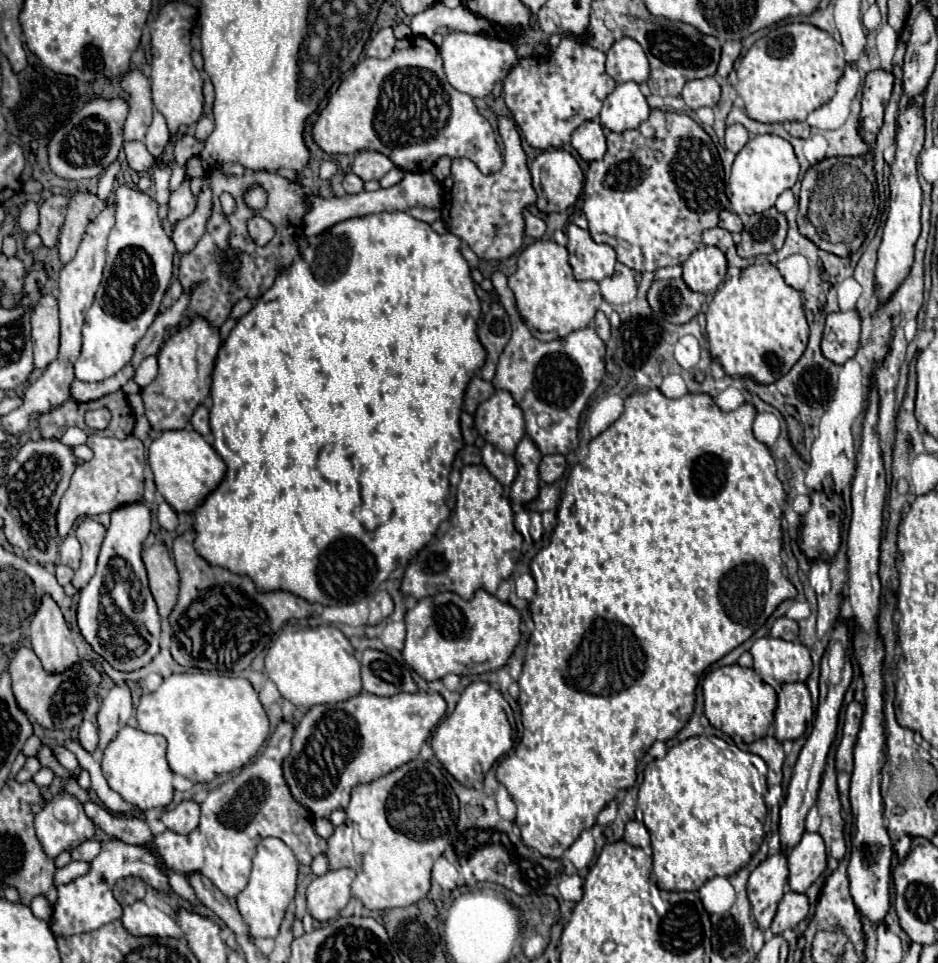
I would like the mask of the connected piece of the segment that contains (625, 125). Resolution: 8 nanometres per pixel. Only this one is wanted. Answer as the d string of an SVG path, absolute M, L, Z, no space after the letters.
M628 81L618 83L616 89L606 97L604 107L600 111L600 123L610 131L620 133L636 129L648 119L648 115L650 107L646 103L646 97L634 81Z

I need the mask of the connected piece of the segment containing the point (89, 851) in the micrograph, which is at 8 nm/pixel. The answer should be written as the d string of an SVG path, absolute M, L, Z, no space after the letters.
M95 839L85 841L71 851L72 860L91 862L100 852L101 843Z

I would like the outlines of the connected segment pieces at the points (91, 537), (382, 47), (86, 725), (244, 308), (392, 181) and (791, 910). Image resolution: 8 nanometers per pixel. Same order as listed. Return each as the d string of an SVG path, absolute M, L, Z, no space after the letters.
M86 519L78 525L76 537L82 545L82 563L80 563L80 567L78 567L78 571L72 579L72 585L76 589L82 589L96 571L96 559L98 559L98 553L100 553L100 545L106 537L106 529L98 521Z
M390 27L380 29L380 31L372 37L372 41L368 43L366 55L368 55L368 57L376 57L376 59L386 59L386 57L394 51L394 43L396 43L396 37L394 37L392 29L390 29Z
M82 721L82 725L78 727L78 741L88 753L94 753L98 745L98 727L90 721Z
M244 297L244 299L240 299L236 305L234 305L234 309L232 309L232 313L230 313L230 317L234 317L234 319L240 319L242 315L246 315L248 311L250 311L250 307L254 305L254 301L250 299L250 297Z
M394 167L394 169L390 169L390 171L380 179L380 185L382 185L384 189L386 189L386 187L392 187L392 185L396 185L402 177L404 177L404 171L398 169L398 167Z
M794 891L784 893L778 905L778 911L774 915L774 921L770 925L772 933L780 935L784 929L796 927L808 915L808 909L810 909L810 903L804 893L794 893Z

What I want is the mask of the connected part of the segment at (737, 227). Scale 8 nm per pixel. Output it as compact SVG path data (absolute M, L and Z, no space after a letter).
M722 211L722 213L720 213L720 223L718 223L718 227L726 229L726 231L730 231L730 233L740 233L740 231L742 231L742 221L740 221L740 217L738 217L736 213L732 213L732 211Z

